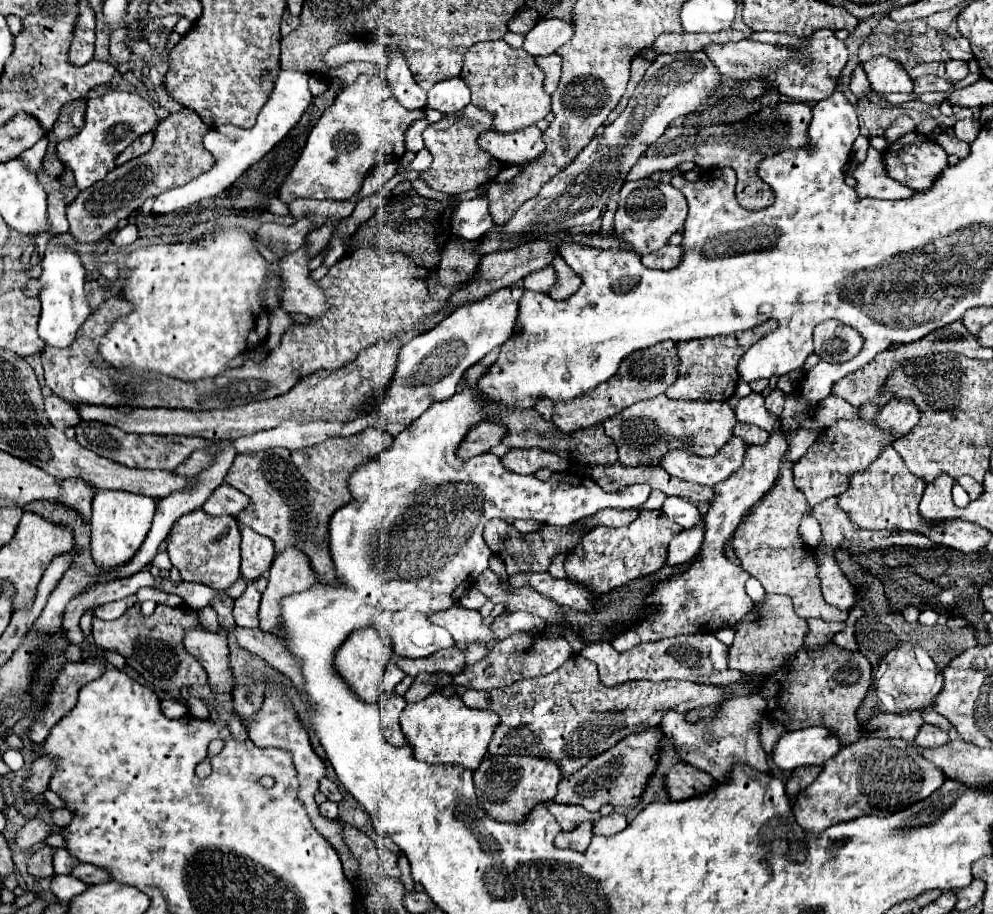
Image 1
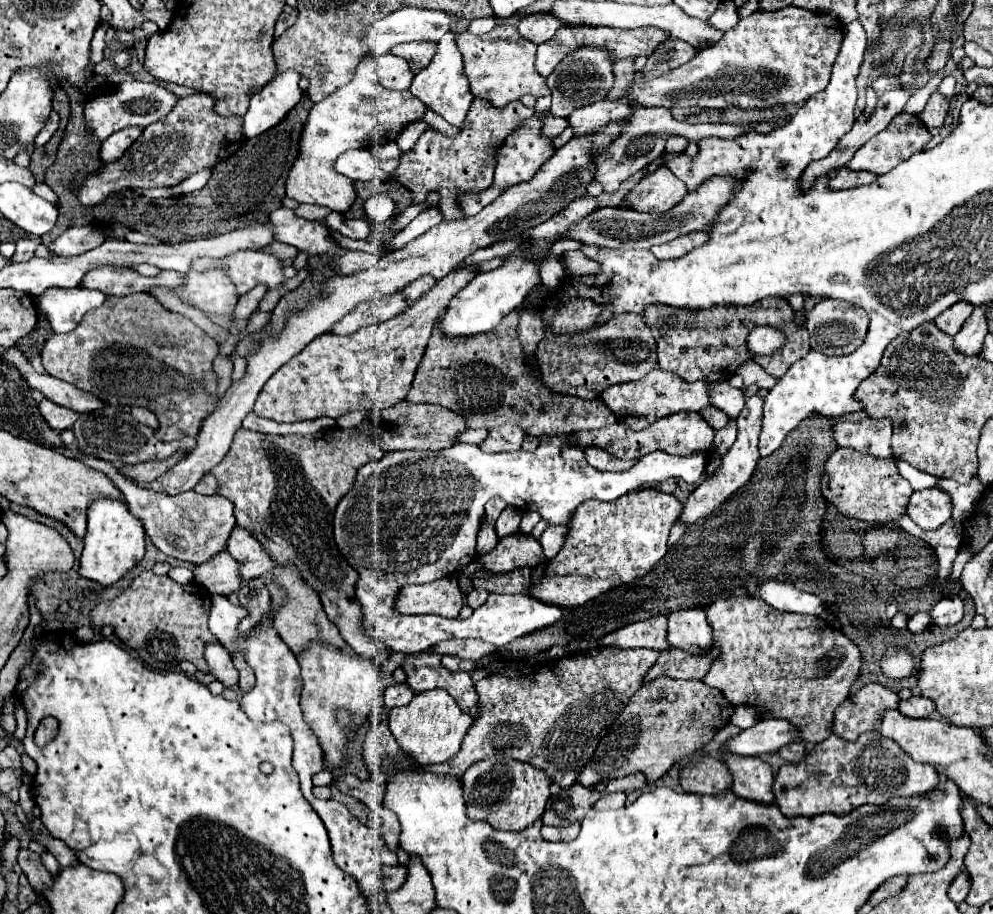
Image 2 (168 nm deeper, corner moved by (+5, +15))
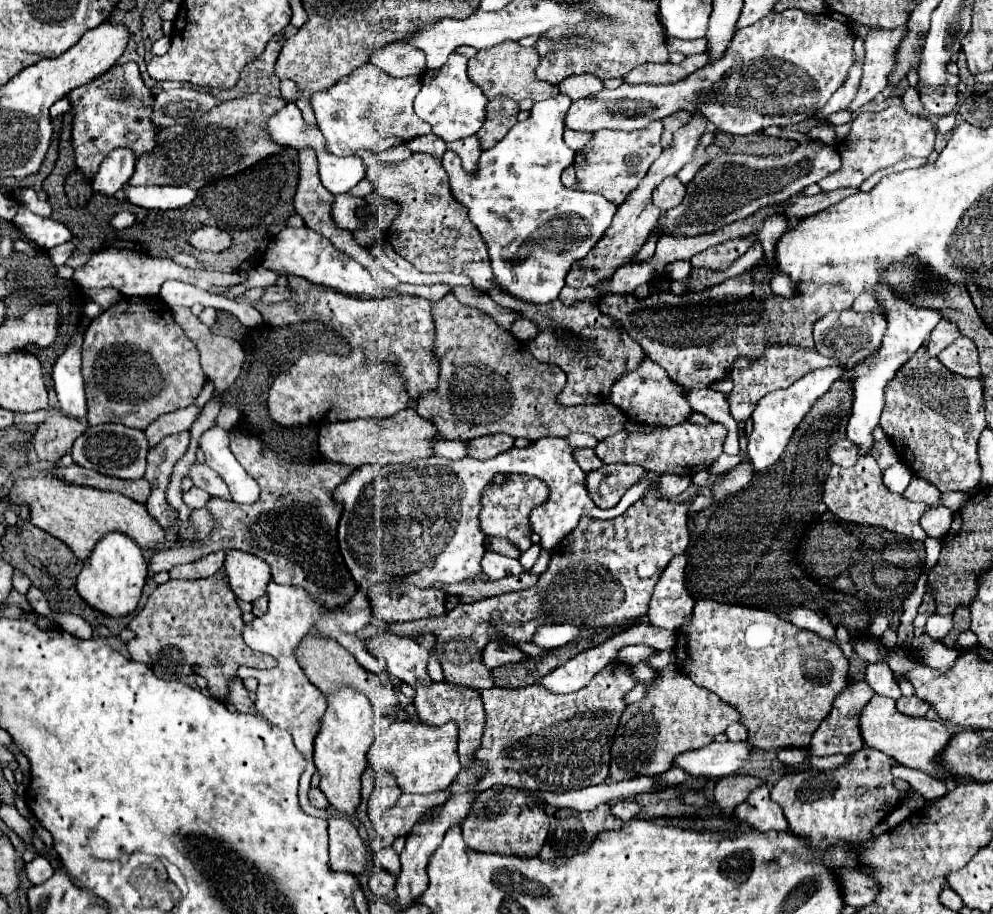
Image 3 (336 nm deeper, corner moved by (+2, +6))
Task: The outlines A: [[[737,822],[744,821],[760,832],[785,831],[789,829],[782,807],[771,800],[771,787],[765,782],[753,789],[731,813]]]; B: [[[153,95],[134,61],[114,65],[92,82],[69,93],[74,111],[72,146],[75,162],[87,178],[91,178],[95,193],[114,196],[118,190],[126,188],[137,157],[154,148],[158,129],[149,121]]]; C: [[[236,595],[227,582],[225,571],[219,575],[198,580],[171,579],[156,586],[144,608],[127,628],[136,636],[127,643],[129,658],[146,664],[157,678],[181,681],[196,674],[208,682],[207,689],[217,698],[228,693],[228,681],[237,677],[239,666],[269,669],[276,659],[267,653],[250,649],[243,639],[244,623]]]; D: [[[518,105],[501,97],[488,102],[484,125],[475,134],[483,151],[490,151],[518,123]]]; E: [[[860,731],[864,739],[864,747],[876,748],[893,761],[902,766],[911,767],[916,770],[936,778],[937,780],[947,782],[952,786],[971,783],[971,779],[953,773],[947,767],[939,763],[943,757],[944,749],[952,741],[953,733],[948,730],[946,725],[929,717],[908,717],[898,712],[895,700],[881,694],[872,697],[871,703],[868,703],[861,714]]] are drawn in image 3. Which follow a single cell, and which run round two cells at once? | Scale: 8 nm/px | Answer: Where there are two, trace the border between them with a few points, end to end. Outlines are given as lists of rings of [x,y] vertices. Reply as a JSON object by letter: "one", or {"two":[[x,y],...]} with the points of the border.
{"A":"one","B":{"two":[[137,156],[128,147],[114,147],[101,160],[91,179]]},"C":"one","D":"one","E":"one"}

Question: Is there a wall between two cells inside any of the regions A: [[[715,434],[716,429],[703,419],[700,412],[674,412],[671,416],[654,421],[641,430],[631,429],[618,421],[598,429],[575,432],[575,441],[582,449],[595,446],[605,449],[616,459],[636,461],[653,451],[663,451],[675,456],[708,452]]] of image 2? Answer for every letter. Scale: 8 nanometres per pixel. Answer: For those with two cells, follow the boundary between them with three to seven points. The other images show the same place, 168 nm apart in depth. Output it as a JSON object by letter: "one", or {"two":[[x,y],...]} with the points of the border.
{"A":"one"}

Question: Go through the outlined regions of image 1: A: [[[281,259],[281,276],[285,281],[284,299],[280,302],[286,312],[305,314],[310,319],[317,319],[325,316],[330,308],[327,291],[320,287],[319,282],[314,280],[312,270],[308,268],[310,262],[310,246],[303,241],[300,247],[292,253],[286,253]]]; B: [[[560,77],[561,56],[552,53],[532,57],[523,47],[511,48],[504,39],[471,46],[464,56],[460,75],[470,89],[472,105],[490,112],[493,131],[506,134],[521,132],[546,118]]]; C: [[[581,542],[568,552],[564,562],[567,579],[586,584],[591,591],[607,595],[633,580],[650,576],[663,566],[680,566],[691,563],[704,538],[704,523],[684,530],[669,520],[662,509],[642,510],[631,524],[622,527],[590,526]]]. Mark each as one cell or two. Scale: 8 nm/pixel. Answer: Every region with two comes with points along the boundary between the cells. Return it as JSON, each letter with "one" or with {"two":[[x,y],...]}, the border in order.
{"A":"one","B":{"two":[[535,57],[535,64],[544,74],[542,87],[550,95]]},"C":{"two":[[683,529],[666,545],[665,564]]}}

